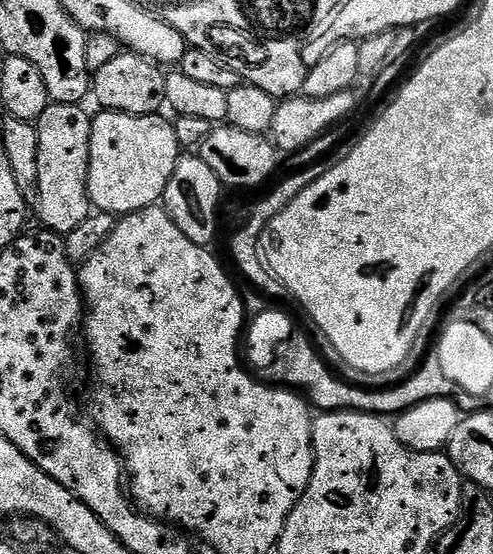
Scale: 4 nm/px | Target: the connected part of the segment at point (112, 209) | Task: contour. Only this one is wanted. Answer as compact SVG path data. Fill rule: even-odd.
M102 110L90 123L88 196L91 207L104 214L121 216L163 201L168 180L180 157L174 123L157 114L121 114Z

